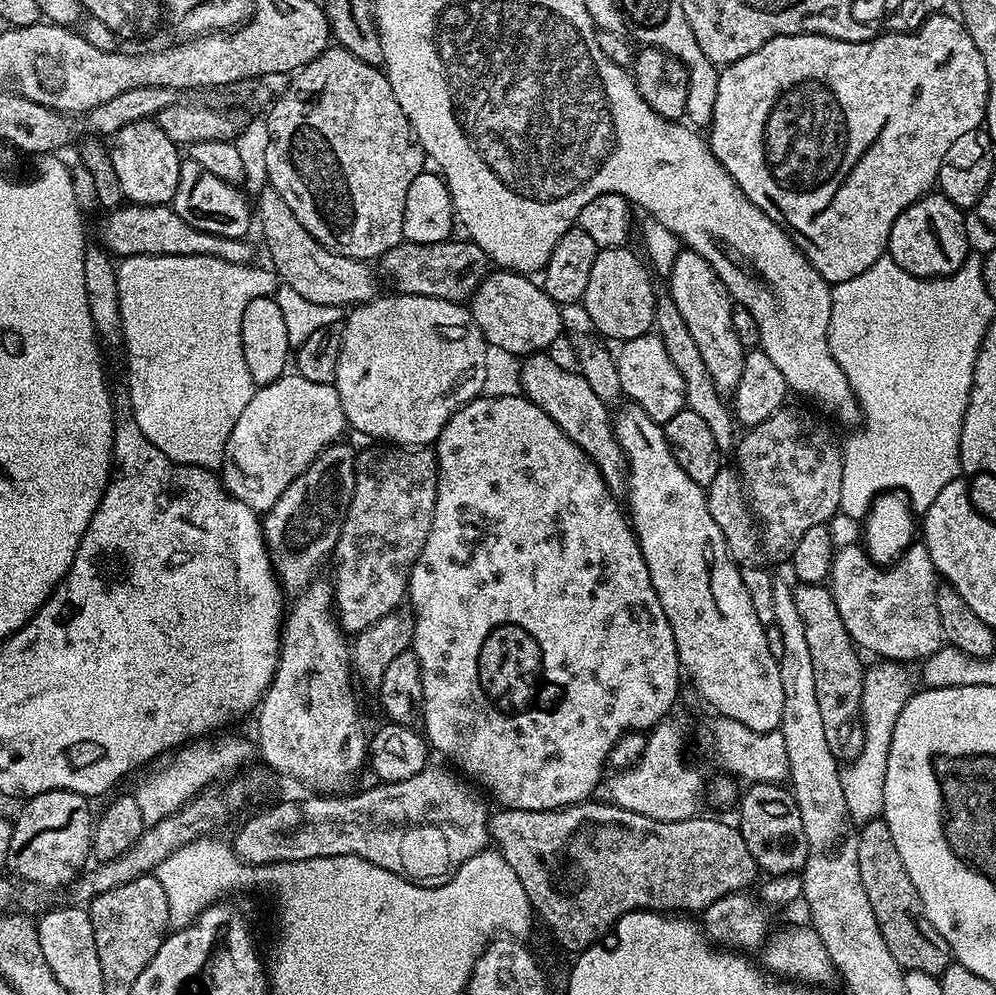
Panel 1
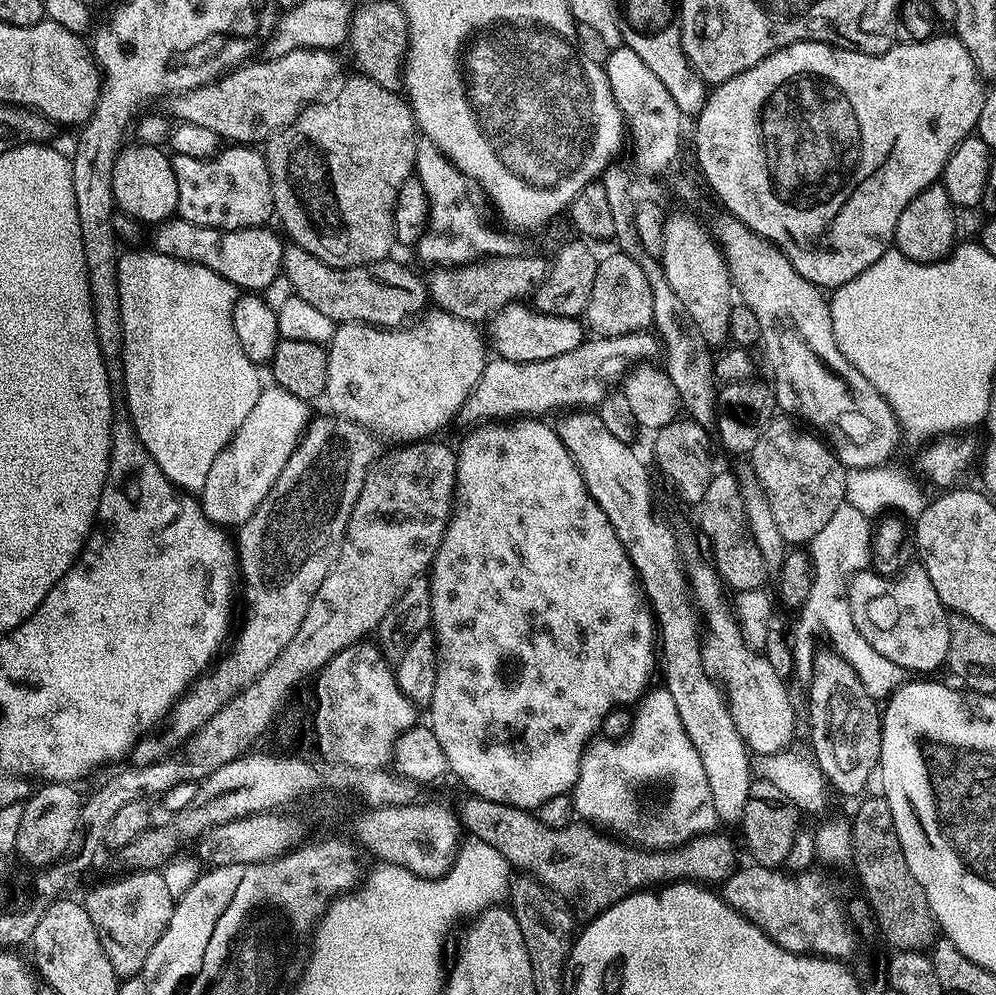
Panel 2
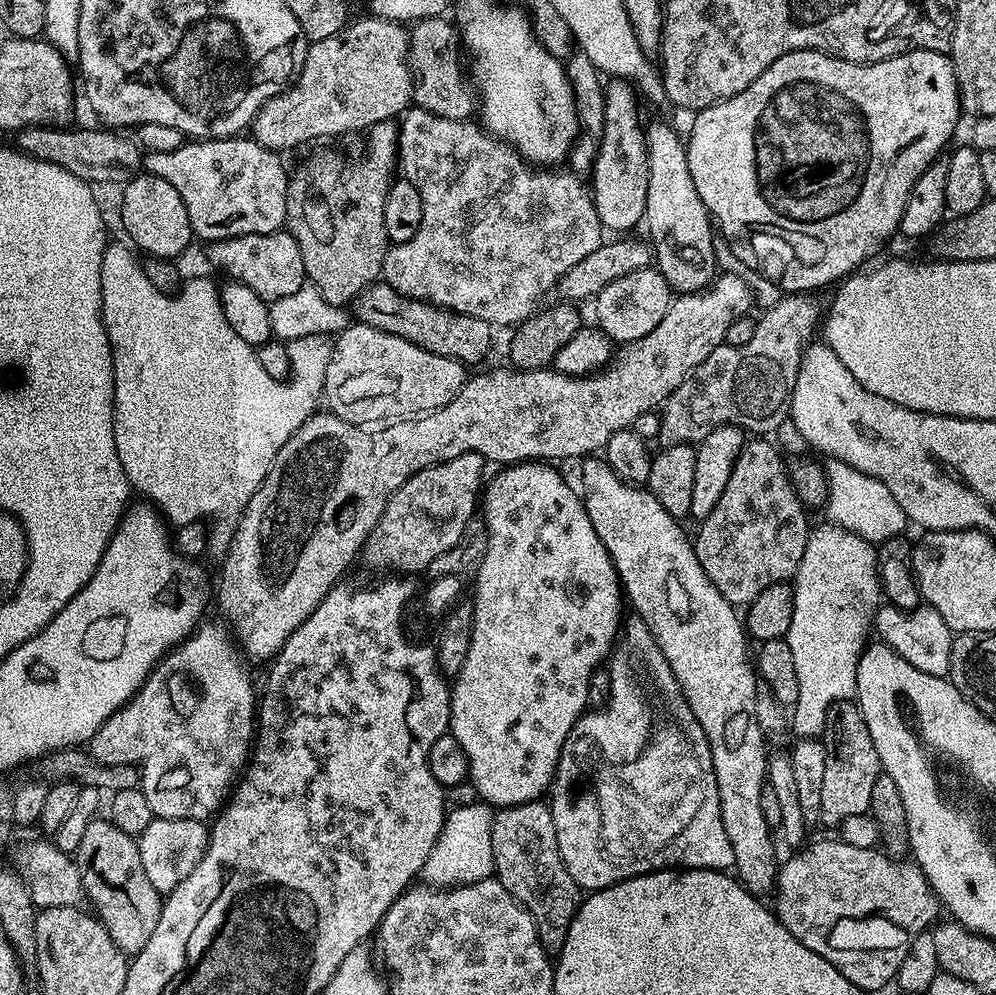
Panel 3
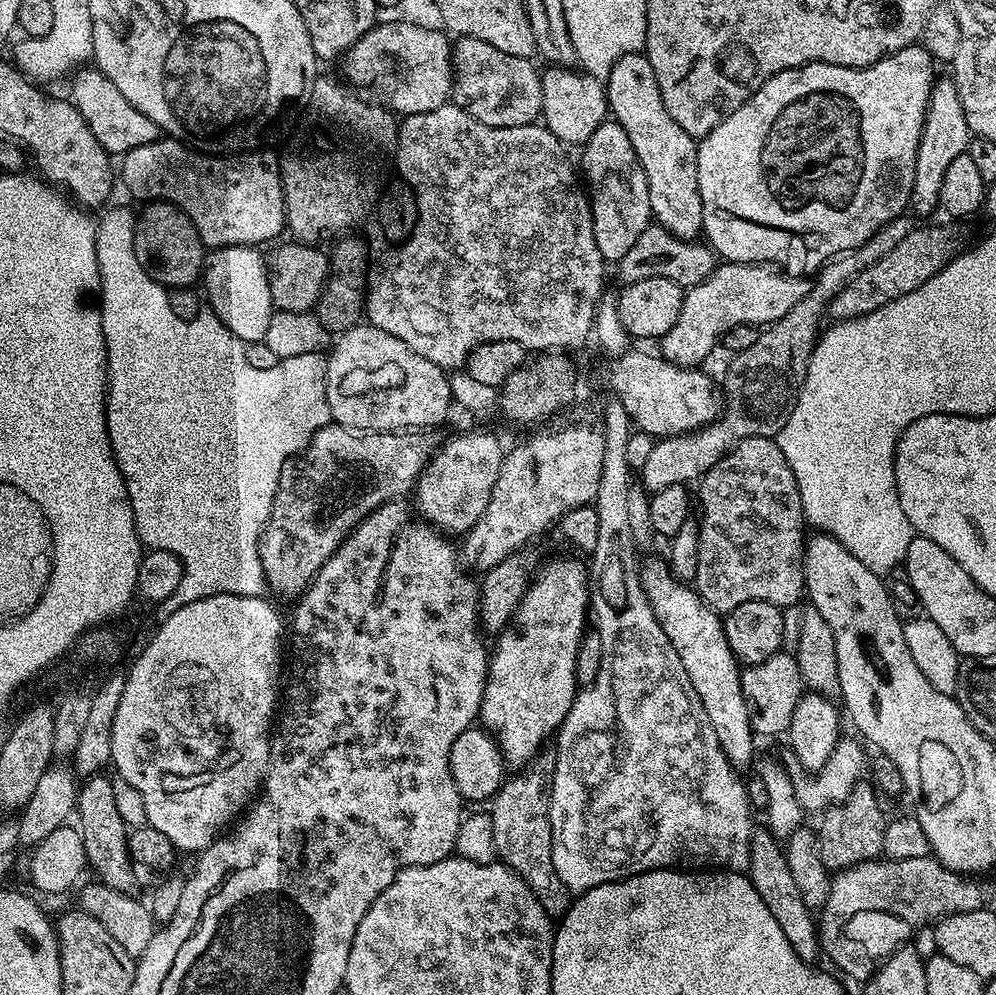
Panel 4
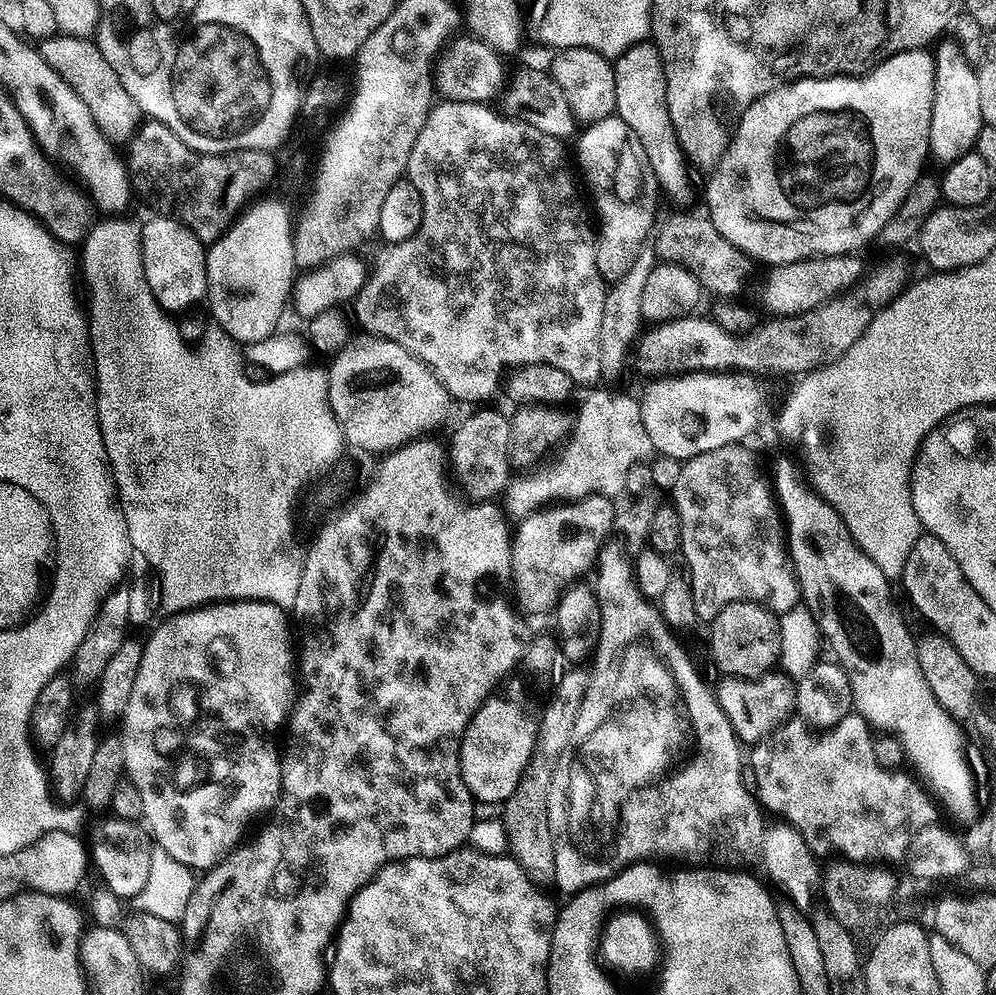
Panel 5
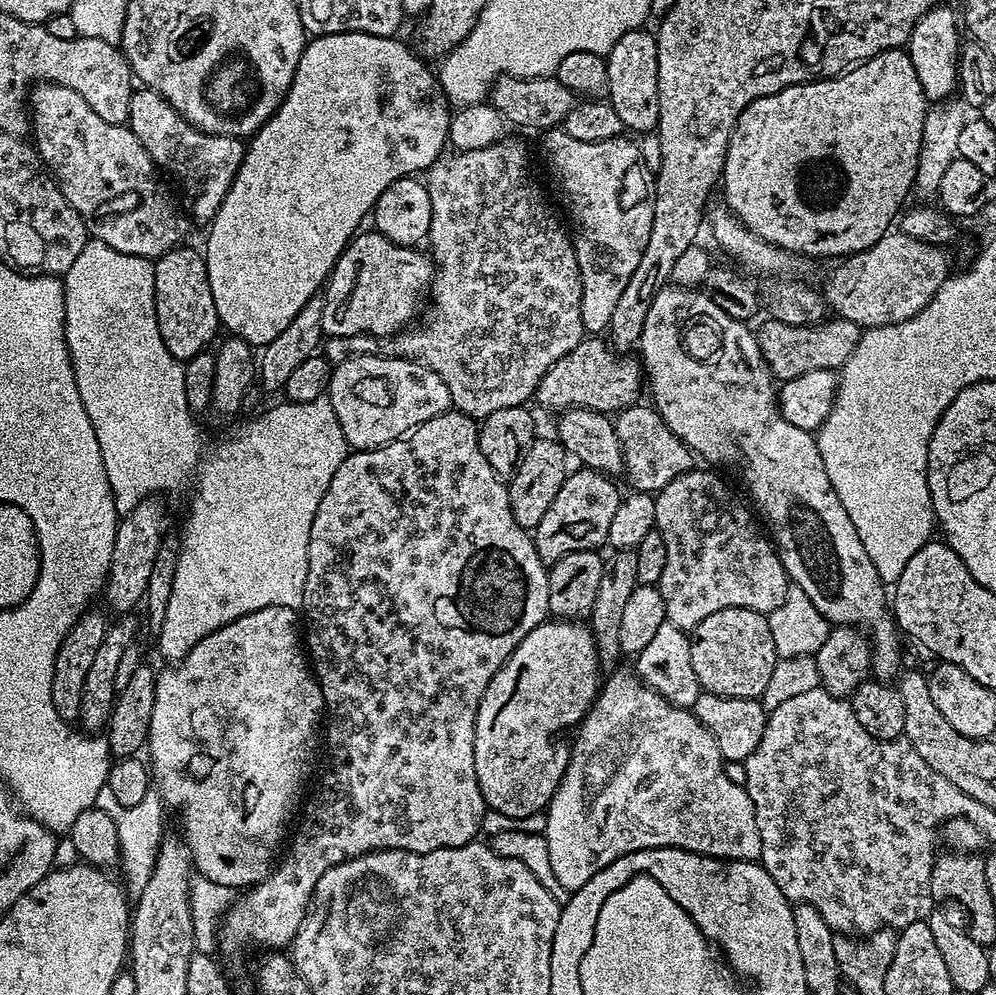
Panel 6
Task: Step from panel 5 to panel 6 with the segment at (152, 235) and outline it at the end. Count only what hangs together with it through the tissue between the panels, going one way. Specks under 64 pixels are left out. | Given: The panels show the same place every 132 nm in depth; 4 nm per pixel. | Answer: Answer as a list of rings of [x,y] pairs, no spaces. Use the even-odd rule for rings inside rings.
[[[184,247],[171,248],[169,252],[155,261],[156,269],[154,270],[154,302],[156,303],[158,330],[162,334],[162,342],[166,342],[166,350],[170,350],[173,358],[181,362],[187,362],[199,352],[205,351],[209,347],[208,343],[212,339],[213,341],[217,339],[216,328],[221,327],[220,315],[216,313],[214,306],[214,294],[210,290],[205,257],[201,253],[199,256],[192,248]]]

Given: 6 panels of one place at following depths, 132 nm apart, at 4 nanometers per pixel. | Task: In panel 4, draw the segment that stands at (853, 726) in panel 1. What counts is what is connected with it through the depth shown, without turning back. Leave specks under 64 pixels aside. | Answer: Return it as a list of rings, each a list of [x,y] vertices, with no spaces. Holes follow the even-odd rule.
[[[861,782],[843,803],[823,813],[824,821],[818,827],[820,857],[829,870],[849,868],[861,860],[875,860],[883,853],[886,817],[884,818],[884,812],[880,809],[879,799],[881,797],[875,787]]]

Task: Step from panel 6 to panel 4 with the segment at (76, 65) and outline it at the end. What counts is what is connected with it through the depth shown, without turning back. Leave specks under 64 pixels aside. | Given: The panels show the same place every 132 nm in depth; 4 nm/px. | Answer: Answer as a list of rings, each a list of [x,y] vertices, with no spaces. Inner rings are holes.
[[[81,66],[75,69],[71,80],[70,100],[76,105],[78,111],[84,113],[86,125],[101,144],[112,150],[116,147],[127,150],[134,146],[146,146],[150,142],[161,139],[162,129],[150,118],[146,118],[142,110],[130,106],[130,102],[126,102],[126,98],[118,94],[118,88],[114,86],[114,82],[110,82],[110,78],[106,78],[106,74],[102,74],[99,68]]]

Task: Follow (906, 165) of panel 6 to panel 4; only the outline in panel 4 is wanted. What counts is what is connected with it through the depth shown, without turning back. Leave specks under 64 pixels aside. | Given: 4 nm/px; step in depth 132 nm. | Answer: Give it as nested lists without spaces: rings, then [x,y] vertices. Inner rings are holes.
[[[922,46],[903,48],[872,64],[868,68],[843,68],[833,64],[803,64],[790,70],[782,70],[768,79],[764,85],[738,110],[734,110],[710,134],[699,141],[698,190],[702,194],[703,235],[717,257],[734,264],[763,264],[779,266],[789,276],[807,277],[824,267],[833,256],[859,248],[870,234],[877,232],[886,222],[901,215],[909,207],[914,186],[914,162],[918,154],[918,142],[924,129],[924,115],[932,96],[934,61]]]

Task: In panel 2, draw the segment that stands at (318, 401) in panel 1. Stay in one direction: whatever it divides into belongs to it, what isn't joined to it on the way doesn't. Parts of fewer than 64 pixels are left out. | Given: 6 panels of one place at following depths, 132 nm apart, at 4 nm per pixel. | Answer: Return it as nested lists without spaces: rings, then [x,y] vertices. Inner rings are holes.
[[[268,386],[261,391],[254,410],[250,410],[232,442],[222,450],[222,454],[218,454],[198,493],[200,509],[209,523],[232,530],[252,517],[262,498],[270,494],[278,474],[282,474],[282,466],[286,466],[290,454],[300,443],[300,437],[310,423],[308,408],[305,401],[294,398],[294,394],[281,388]]]

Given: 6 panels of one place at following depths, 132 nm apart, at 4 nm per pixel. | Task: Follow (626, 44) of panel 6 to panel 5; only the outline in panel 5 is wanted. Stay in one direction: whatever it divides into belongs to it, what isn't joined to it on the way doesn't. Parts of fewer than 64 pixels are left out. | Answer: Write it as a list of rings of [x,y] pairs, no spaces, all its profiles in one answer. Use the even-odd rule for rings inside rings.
[[[651,39],[642,41],[627,48],[614,60],[614,98],[616,99],[615,115],[619,116],[626,126],[635,134],[636,141],[642,146],[652,174],[661,193],[669,192],[676,196],[687,190],[687,165],[680,144],[676,141],[676,131],[672,128],[668,107],[666,106],[666,82],[664,81],[664,63],[656,45]]]

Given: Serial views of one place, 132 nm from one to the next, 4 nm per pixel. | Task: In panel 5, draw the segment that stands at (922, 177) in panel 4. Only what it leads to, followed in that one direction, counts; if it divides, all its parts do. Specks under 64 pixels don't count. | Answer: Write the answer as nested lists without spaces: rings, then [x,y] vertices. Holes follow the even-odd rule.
[[[941,39],[934,52],[932,73],[934,88],[932,98],[932,113],[930,114],[930,134],[928,135],[928,150],[931,159],[941,160],[941,165],[947,166],[976,147],[976,138],[980,133],[980,103],[978,102],[978,78],[976,69],[964,57],[964,52],[952,40]]]

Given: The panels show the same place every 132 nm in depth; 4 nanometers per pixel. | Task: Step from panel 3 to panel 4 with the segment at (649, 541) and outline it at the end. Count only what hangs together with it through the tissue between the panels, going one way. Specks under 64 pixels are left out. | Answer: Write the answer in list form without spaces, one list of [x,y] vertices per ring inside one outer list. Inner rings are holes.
[[[648,560],[645,564],[643,561],[640,568],[642,590],[646,590],[646,598],[662,630],[666,630],[666,638],[670,638],[670,646],[678,650],[678,658],[682,658],[682,666],[686,666],[686,674],[690,674],[690,682],[710,717],[710,726],[714,726],[714,734],[718,734],[726,758],[733,768],[743,770],[751,762],[758,740],[752,731],[748,703],[742,694],[741,665],[726,642],[721,613],[706,604],[695,587],[677,580],[671,567],[660,560]],[[753,831],[750,866],[746,875],[751,880],[754,890],[758,890],[758,898],[766,902],[766,907],[770,909],[770,914],[774,914],[778,926],[782,926],[786,942],[794,946],[794,954],[798,954],[798,958],[802,958],[807,964],[815,965],[816,956],[819,957],[821,951],[818,924],[814,919],[813,909],[808,908],[806,902],[802,902],[802,890],[798,890],[794,877],[790,874],[790,866],[784,857],[781,841],[773,836],[771,831],[763,831]]]

